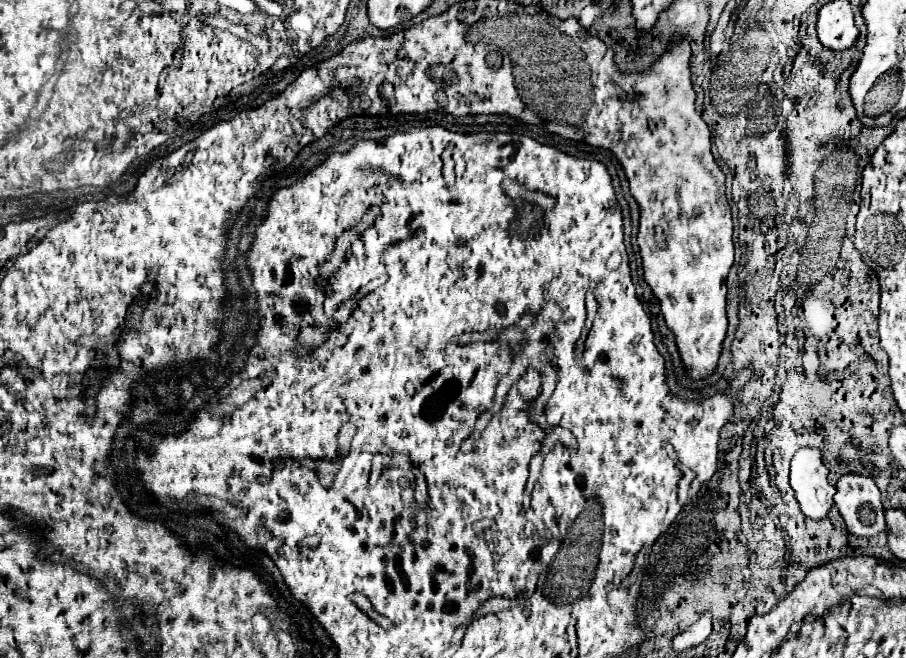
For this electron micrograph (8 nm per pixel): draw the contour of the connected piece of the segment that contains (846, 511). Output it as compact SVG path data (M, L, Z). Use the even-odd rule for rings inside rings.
M844 474L836 484L834 504L854 536L876 536L886 530L880 490L870 476Z

